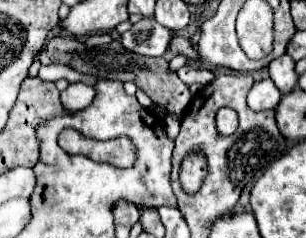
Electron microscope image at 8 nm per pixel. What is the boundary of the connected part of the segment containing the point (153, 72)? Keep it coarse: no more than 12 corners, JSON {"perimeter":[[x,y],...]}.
{"perimeter":[[55,35],[41,65],[133,81],[169,113],[191,103],[187,85],[163,57],[143,57],[115,39],[89,49]]}

